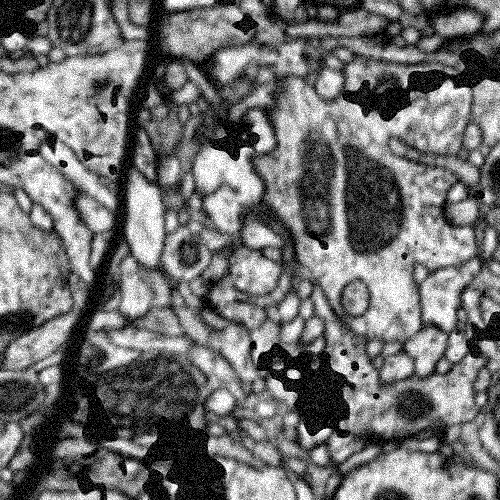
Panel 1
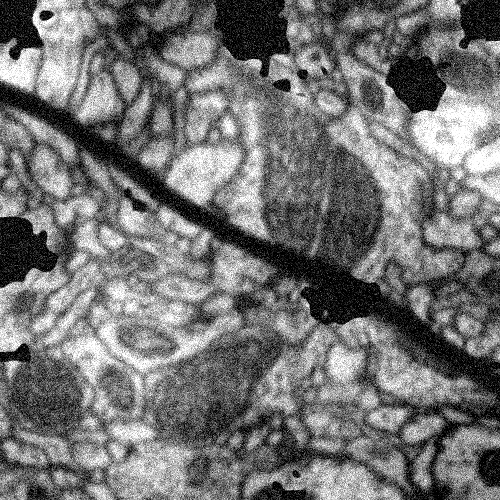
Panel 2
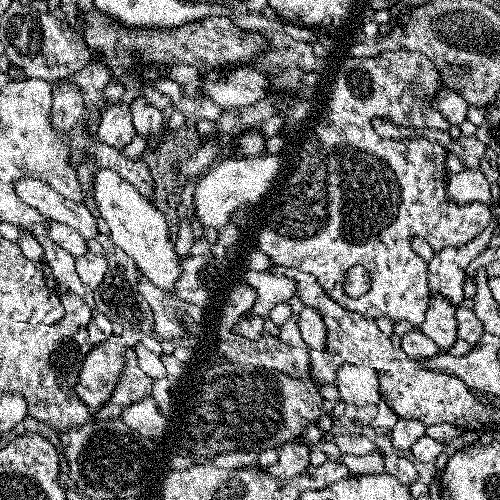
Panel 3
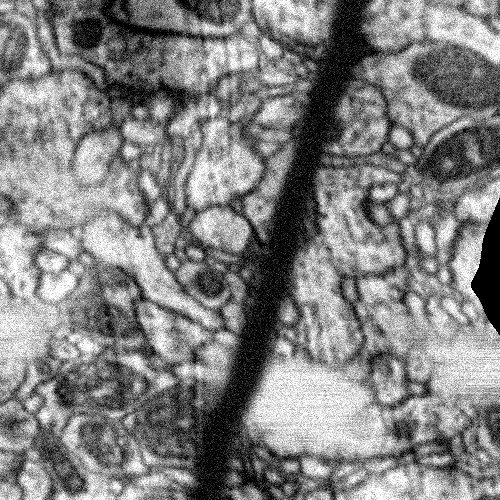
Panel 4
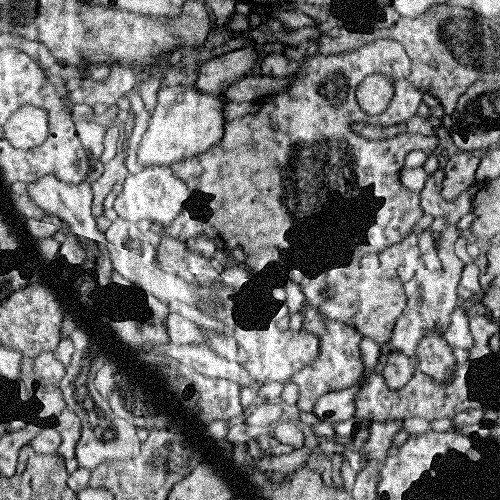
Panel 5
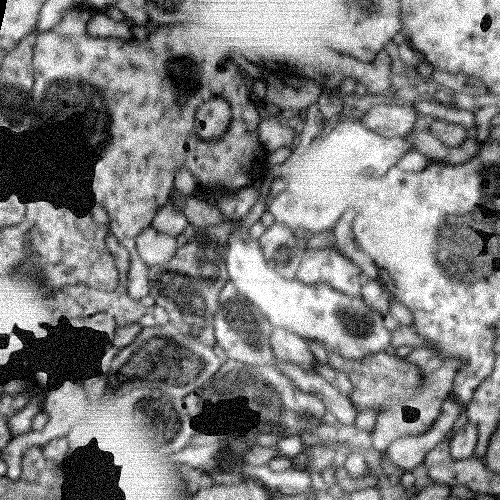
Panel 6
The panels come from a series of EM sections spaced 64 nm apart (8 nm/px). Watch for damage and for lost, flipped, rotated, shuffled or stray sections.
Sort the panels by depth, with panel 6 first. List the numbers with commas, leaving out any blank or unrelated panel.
6, 5, 4, 1, 3, 2

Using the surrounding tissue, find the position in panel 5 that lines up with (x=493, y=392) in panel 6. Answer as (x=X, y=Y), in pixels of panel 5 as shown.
(x=412, y=324)

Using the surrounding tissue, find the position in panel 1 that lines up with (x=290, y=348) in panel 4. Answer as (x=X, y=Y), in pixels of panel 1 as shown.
(x=349, y=333)

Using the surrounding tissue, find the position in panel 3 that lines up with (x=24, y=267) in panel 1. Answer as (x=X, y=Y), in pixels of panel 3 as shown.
(x=12, y=287)

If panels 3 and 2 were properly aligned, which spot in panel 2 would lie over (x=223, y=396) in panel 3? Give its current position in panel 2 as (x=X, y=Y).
(x=220, y=367)

